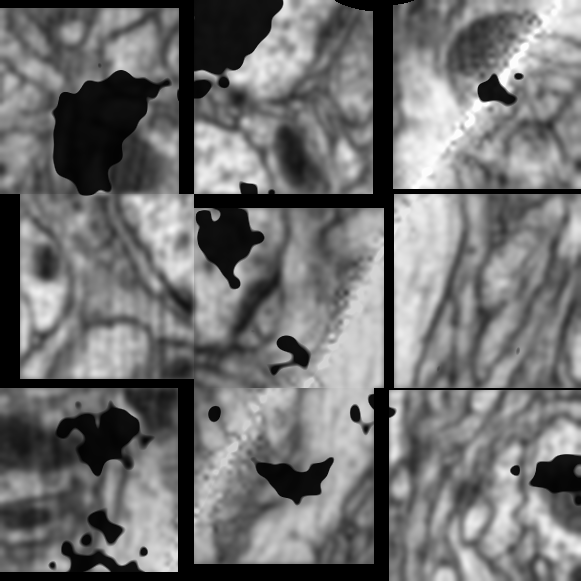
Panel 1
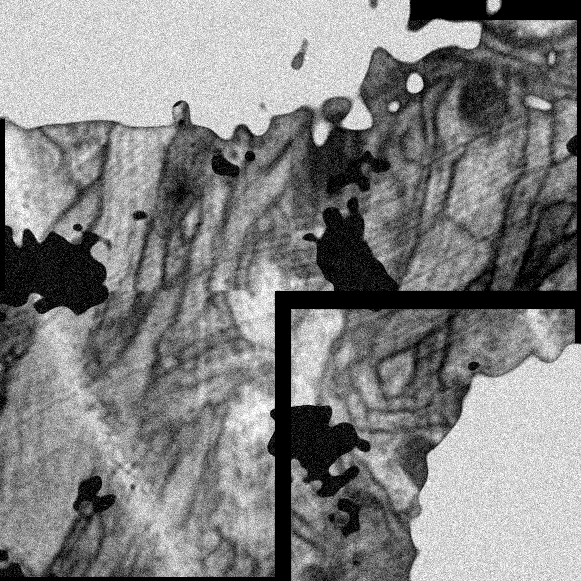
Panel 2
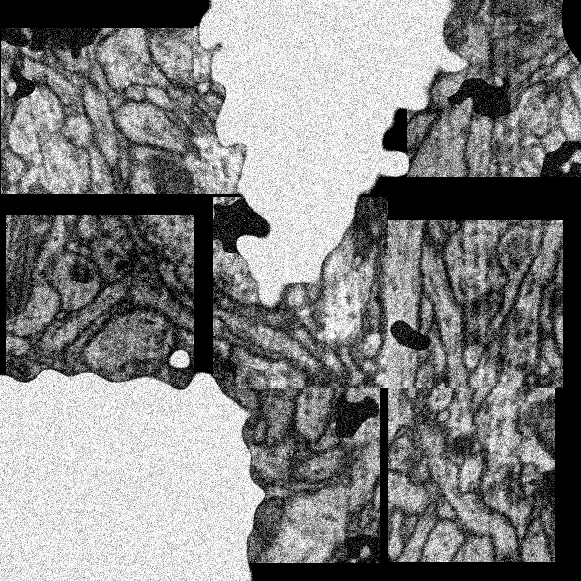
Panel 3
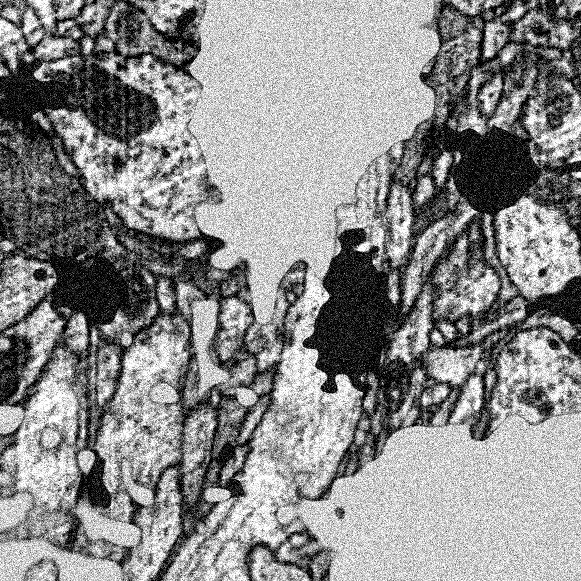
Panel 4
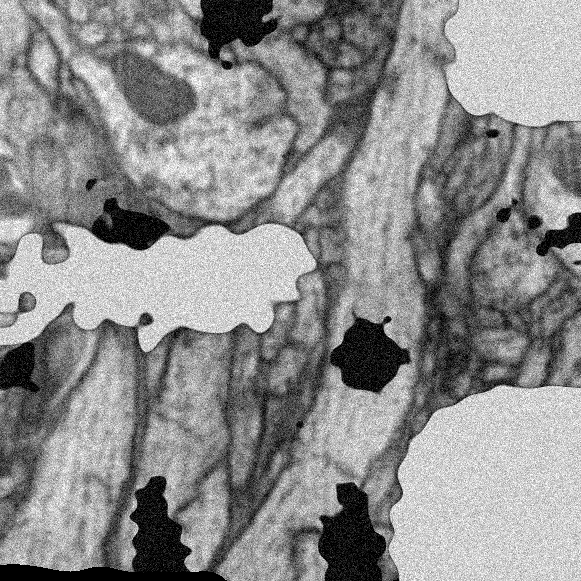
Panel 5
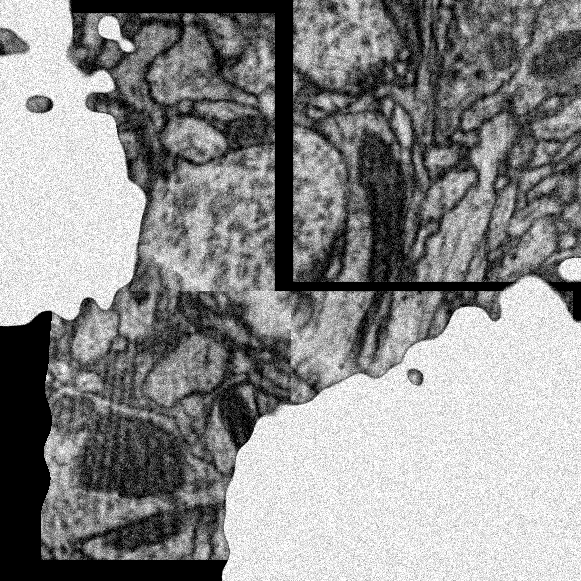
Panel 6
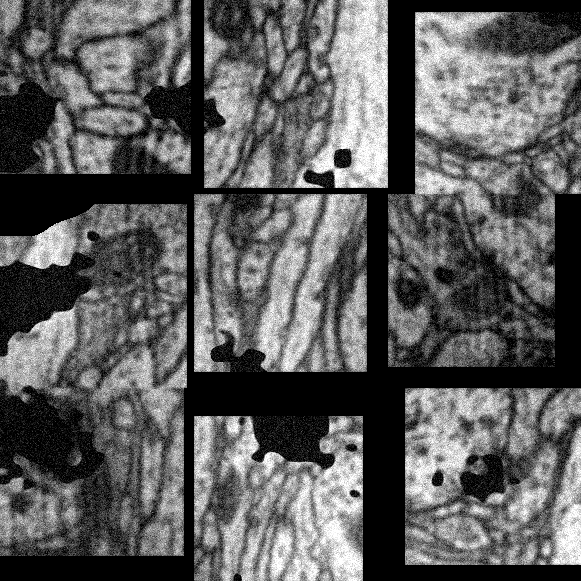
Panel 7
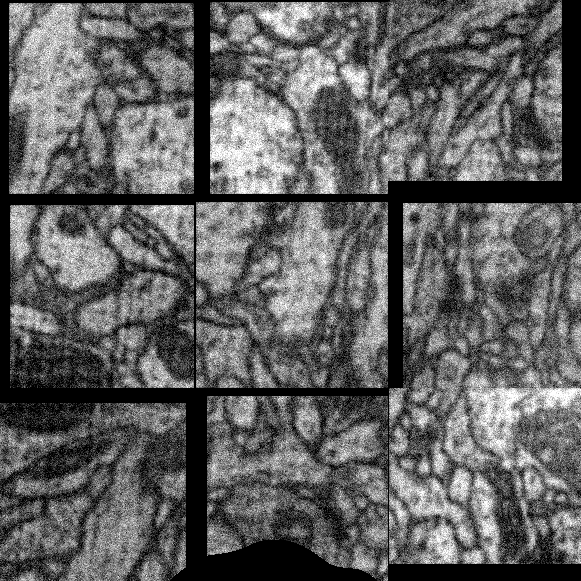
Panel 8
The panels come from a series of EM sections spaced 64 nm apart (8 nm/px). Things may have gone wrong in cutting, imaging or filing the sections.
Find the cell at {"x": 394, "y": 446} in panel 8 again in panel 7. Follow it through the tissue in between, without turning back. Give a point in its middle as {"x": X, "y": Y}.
{"x": 211, "y": 541}

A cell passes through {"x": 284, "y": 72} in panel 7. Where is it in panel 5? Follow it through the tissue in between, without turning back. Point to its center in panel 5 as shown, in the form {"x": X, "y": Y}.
{"x": 289, "y": 368}

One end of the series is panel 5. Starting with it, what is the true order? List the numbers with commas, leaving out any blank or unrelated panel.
5, 4, 2, 7, 1, 3, 6, 8

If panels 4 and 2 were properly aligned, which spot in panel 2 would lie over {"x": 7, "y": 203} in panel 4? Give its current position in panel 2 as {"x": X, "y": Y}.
{"x": 335, "y": 568}

